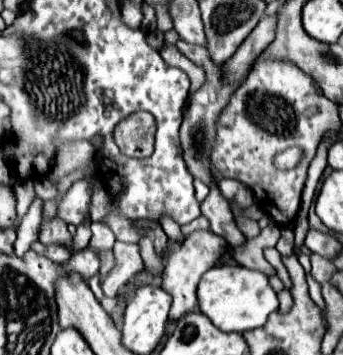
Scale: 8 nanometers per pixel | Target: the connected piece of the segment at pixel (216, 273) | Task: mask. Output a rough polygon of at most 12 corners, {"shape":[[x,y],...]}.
{"shape":[[214,266],[198,284],[222,332],[266,324],[278,298],[266,274]]}

